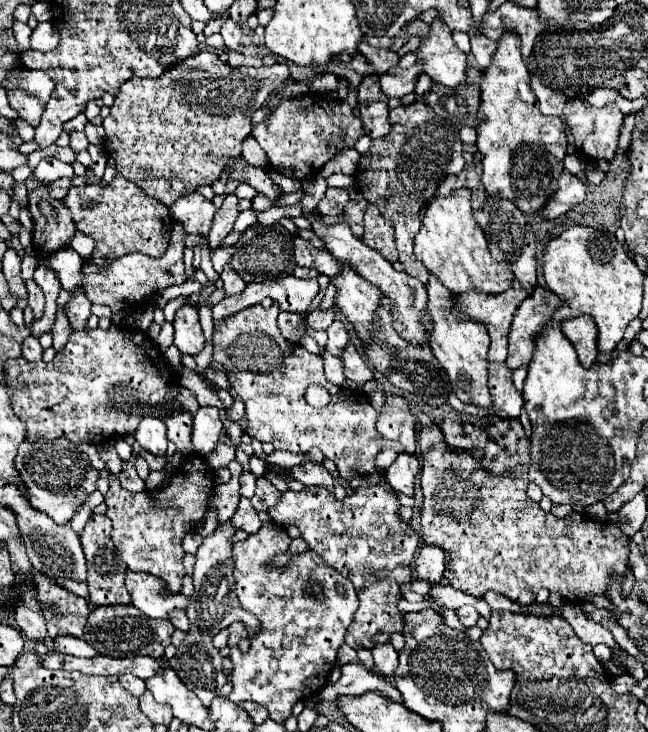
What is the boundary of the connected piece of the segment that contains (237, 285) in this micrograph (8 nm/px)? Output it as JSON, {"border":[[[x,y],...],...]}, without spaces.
{"border":[[[230,263],[224,265],[224,271],[220,273],[220,279],[224,281],[224,291],[226,291],[226,295],[242,293],[244,287],[246,287],[246,281],[238,275],[238,271],[236,271]]]}

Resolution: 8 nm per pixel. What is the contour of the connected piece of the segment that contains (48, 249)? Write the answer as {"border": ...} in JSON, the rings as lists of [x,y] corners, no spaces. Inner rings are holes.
{"border":[[[38,187],[34,191],[28,193],[28,203],[30,203],[30,211],[34,217],[34,251],[40,257],[48,257],[50,253],[62,249],[68,245],[68,241],[74,235],[74,223],[70,219],[70,210],[62,201],[53,200],[48,197],[46,187]],[[40,200],[48,200],[57,210],[53,217],[45,217],[38,209]]]}

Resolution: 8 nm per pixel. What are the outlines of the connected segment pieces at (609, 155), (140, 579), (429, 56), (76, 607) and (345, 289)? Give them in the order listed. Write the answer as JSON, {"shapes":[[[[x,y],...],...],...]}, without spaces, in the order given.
{"shapes":[[[[570,99],[564,105],[564,119],[572,129],[576,147],[582,155],[594,159],[594,161],[614,161],[616,149],[618,149],[618,137],[620,137],[620,129],[624,123],[624,113],[620,113],[620,109],[614,103],[608,103],[604,107],[592,107],[592,105],[584,105],[584,101],[576,101]]],[[[126,571],[126,589],[130,593],[130,601],[150,619],[168,619],[168,613],[174,609],[184,609],[188,605],[188,597],[176,593],[162,595],[162,581],[148,573]]],[[[440,19],[430,25],[430,33],[420,39],[416,49],[418,61],[424,63],[424,73],[446,87],[458,87],[466,81],[466,53],[452,41],[452,29]]],[[[32,569],[32,575],[36,575],[36,597],[40,599],[40,609],[44,611],[50,639],[58,635],[82,637],[86,617],[90,613],[88,601],[60,587],[46,575],[40,575],[40,571]]],[[[344,265],[340,269],[340,275],[332,277],[330,281],[336,285],[334,303],[354,325],[358,337],[368,339],[372,319],[376,317],[376,307],[380,305],[380,289],[356,275],[348,265]]]]}

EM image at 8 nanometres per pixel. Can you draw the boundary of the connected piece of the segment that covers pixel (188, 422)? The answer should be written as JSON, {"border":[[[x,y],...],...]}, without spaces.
{"border":[[[180,411],[180,415],[168,415],[164,419],[166,435],[184,455],[192,453],[192,415],[188,411]]]}

